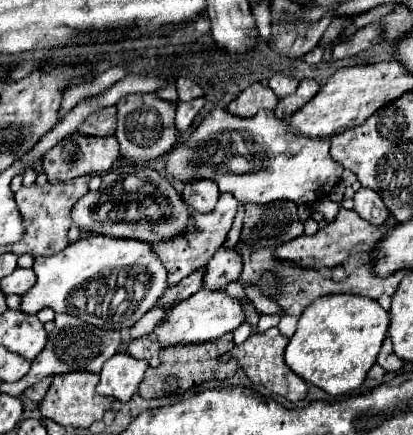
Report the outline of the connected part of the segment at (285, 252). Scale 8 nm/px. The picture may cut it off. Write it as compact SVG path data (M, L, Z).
M340 209L338 217L328 223L324 229L320 229L316 235L302 235L298 239L292 239L290 243L284 243L282 247L278 247L274 251L274 257L280 261L292 261L304 269L324 269L324 267L334 267L334 265L342 265L342 261L346 257L354 257L354 255L370 255L376 241L380 239L380 235L388 229L388 225L382 227L374 227L370 223L366 223L362 217L358 217L356 211L348 211L348 209Z

